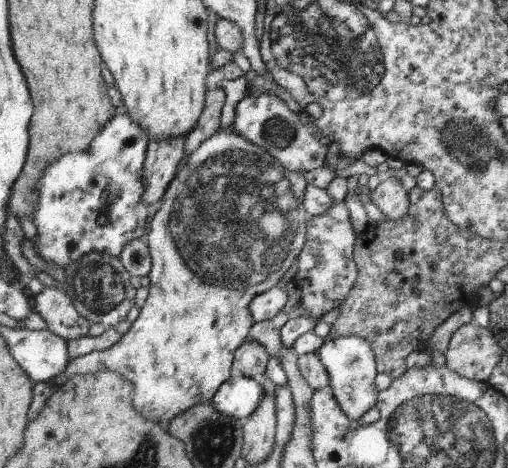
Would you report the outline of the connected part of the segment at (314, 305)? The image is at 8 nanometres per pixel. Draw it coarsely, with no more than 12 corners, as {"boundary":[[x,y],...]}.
{"boundary":[[345,201],[309,220],[300,305],[320,319],[357,277]]}

